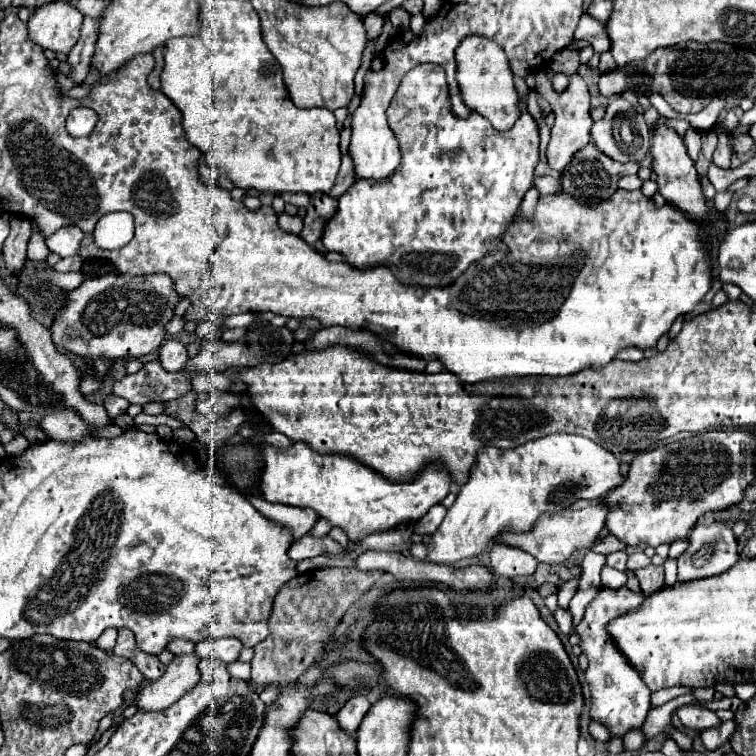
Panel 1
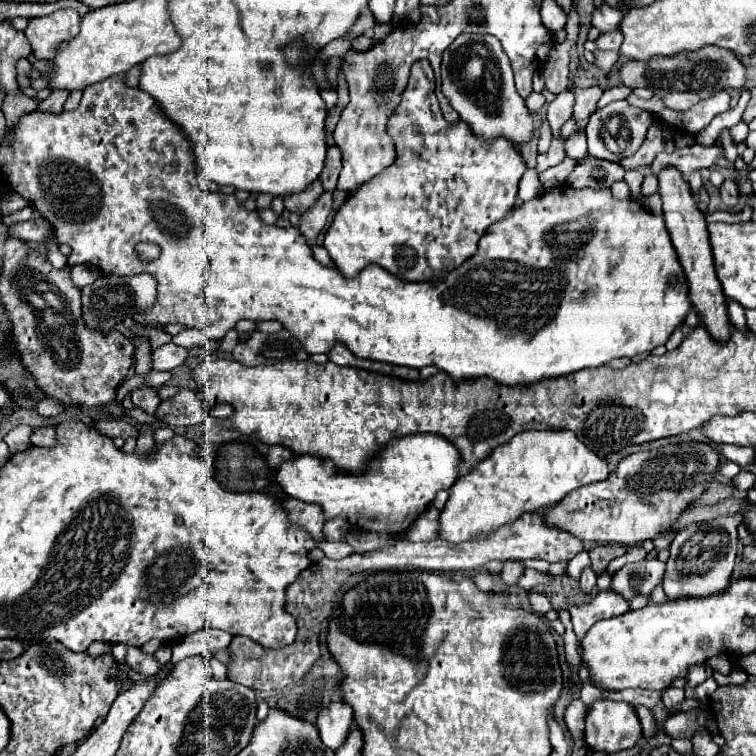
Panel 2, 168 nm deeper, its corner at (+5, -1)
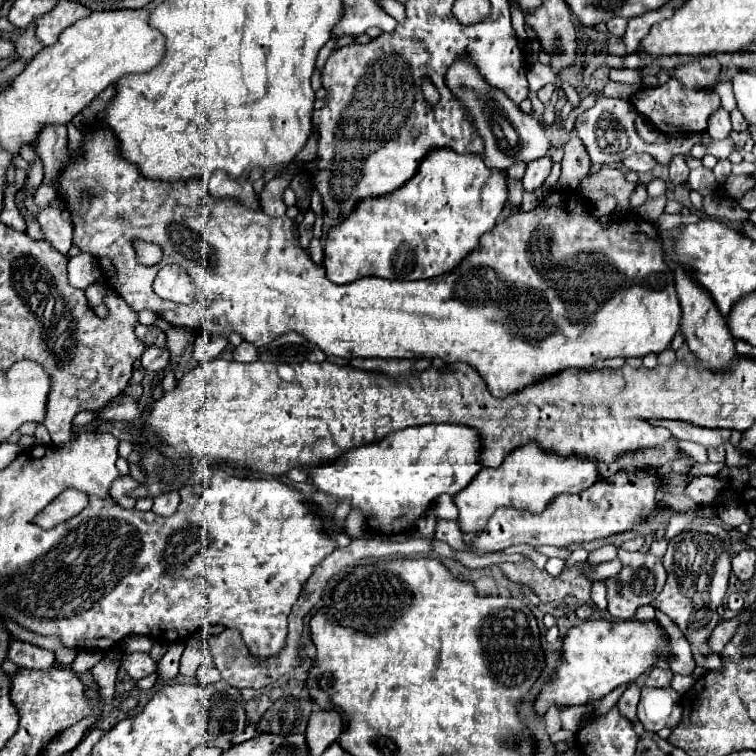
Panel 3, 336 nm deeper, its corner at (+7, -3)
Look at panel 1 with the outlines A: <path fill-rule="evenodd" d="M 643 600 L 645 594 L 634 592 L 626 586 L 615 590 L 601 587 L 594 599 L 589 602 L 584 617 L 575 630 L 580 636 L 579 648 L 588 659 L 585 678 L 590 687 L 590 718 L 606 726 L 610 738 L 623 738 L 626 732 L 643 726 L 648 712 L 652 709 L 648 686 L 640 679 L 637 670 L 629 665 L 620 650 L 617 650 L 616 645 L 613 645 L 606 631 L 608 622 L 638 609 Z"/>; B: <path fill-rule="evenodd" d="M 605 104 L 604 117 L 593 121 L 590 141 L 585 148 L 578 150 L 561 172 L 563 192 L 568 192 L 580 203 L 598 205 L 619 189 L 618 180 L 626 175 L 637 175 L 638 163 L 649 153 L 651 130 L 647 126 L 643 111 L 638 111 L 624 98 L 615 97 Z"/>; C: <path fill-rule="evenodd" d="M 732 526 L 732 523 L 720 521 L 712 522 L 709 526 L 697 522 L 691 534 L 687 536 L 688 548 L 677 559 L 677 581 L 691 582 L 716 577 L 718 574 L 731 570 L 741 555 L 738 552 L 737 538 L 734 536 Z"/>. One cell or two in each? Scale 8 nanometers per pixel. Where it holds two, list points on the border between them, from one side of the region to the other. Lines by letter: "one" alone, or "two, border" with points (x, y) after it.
A: one
B: two, border (593, 141), (595, 145), (613, 159), (620, 162), (635, 161), (637, 163)
C: one

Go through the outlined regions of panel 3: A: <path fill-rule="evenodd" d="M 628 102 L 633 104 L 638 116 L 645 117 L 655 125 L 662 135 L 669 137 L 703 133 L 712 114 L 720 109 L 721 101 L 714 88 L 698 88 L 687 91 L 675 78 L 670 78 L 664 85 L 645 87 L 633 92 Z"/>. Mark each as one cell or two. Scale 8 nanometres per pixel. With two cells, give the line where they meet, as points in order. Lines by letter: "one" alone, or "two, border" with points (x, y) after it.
A: one

